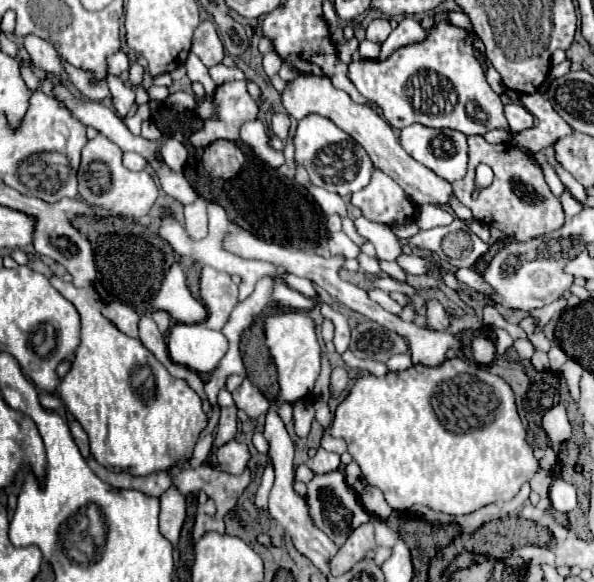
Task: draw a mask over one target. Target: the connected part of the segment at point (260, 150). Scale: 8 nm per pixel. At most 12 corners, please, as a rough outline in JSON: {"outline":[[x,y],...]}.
{"outline":[[259,119],[241,127],[241,141],[269,167],[283,165],[283,151],[269,145]]}

